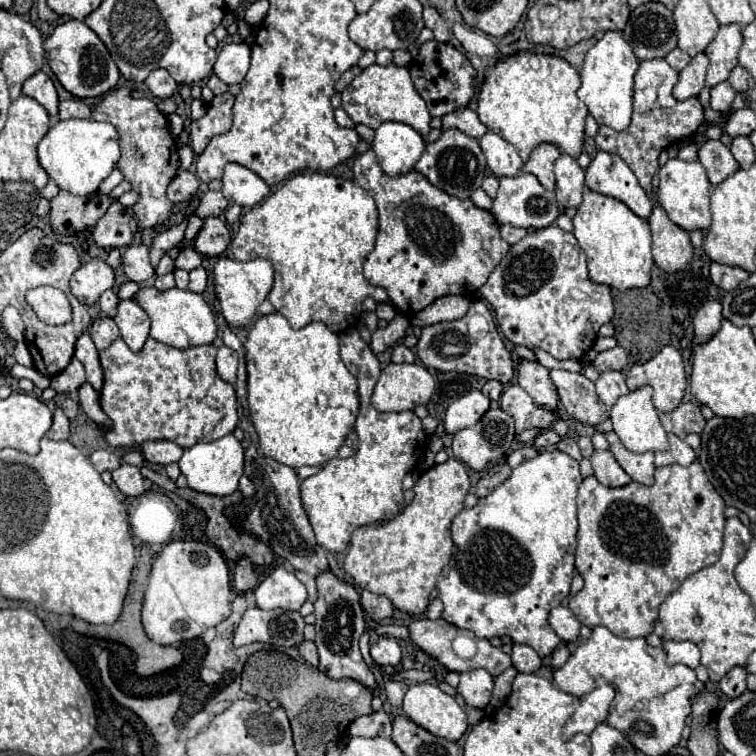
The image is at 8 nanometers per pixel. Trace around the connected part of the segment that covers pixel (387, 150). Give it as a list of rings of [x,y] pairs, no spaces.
[[[387,121],[381,123],[375,131],[371,147],[377,155],[383,173],[395,177],[405,175],[415,167],[425,149],[425,141],[413,127],[405,123]]]

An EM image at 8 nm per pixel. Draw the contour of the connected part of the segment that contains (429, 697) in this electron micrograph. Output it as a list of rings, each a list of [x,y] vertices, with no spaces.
[[[415,683],[405,693],[403,711],[411,721],[447,741],[459,741],[469,723],[463,707],[433,683]]]

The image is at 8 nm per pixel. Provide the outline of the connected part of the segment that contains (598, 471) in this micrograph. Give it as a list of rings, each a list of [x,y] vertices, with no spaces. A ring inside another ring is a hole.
[[[595,451],[591,457],[591,465],[593,465],[595,477],[605,487],[623,487],[631,483],[631,477],[621,469],[621,465],[615,461],[611,451]]]

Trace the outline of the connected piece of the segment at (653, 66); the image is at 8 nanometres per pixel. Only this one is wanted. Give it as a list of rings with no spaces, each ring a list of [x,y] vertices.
[[[665,59],[643,61],[635,77],[631,125],[625,131],[599,127],[599,133],[595,137],[599,151],[611,151],[629,165],[629,169],[635,173],[635,177],[639,179],[639,185],[647,191],[647,195],[651,195],[651,177],[659,169],[659,163],[657,163],[659,153],[671,143],[689,139],[697,131],[697,127],[703,123],[703,107],[697,97],[691,97],[687,101],[673,99],[671,91],[675,83],[677,83],[677,71],[669,67]]]

